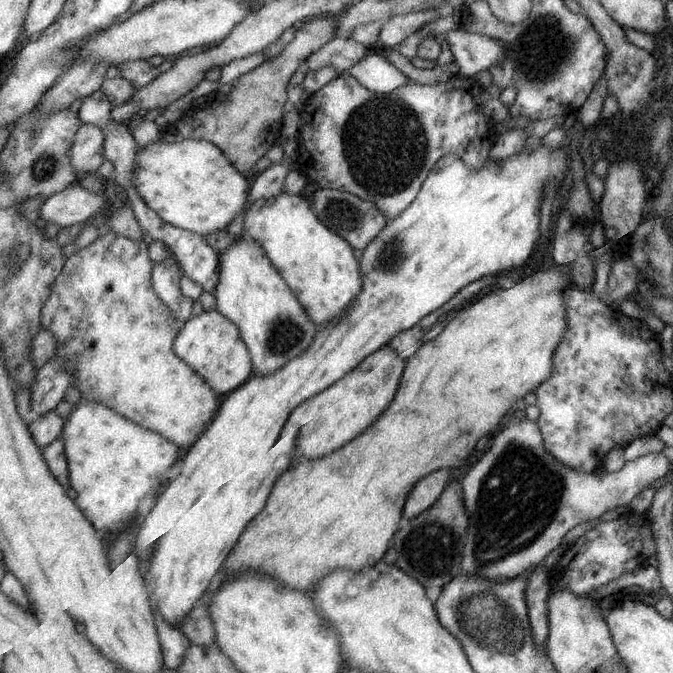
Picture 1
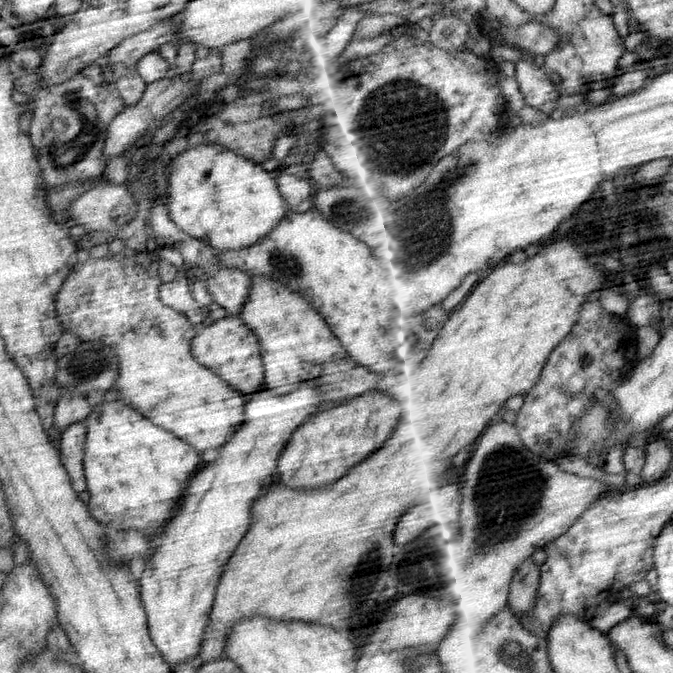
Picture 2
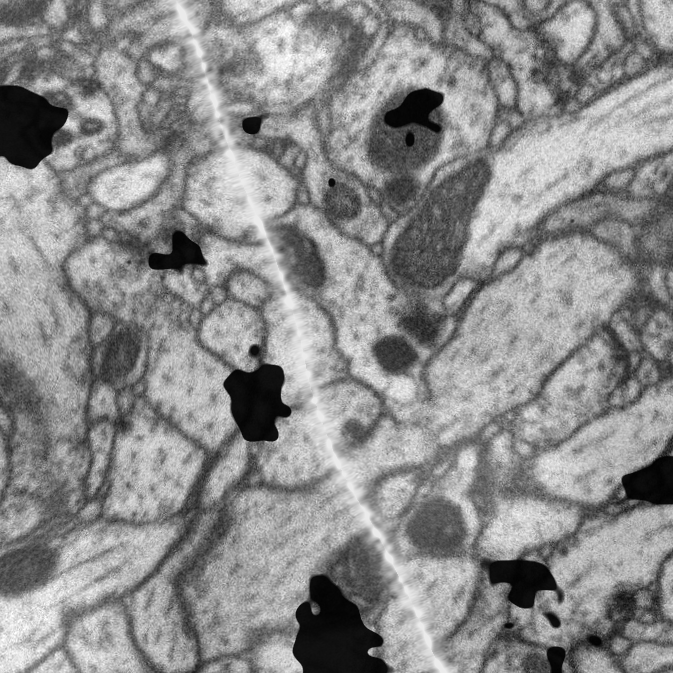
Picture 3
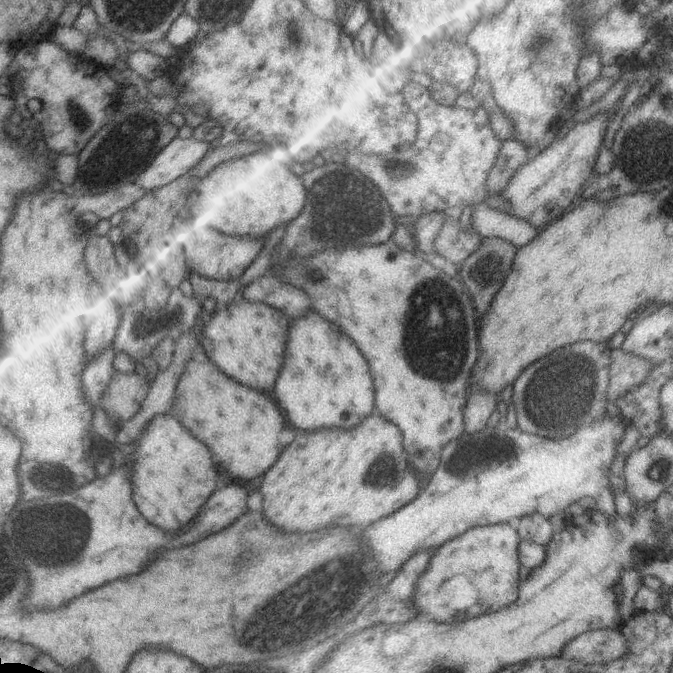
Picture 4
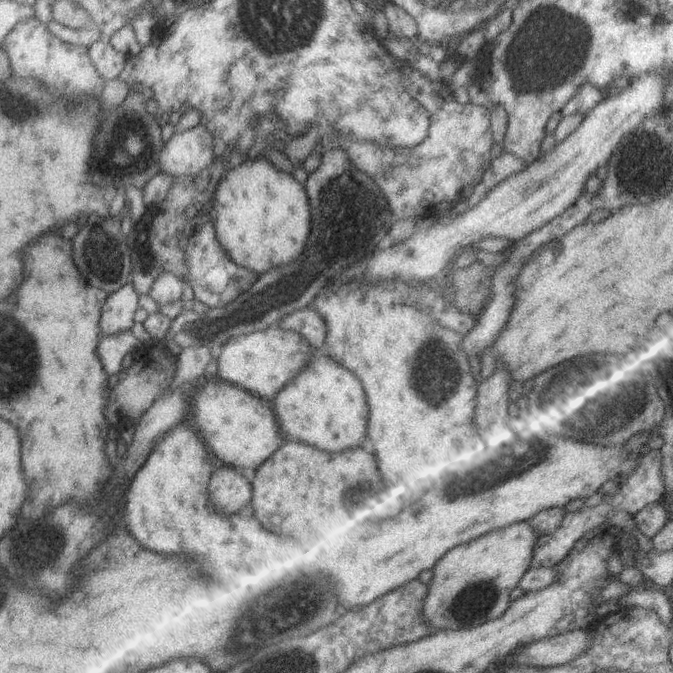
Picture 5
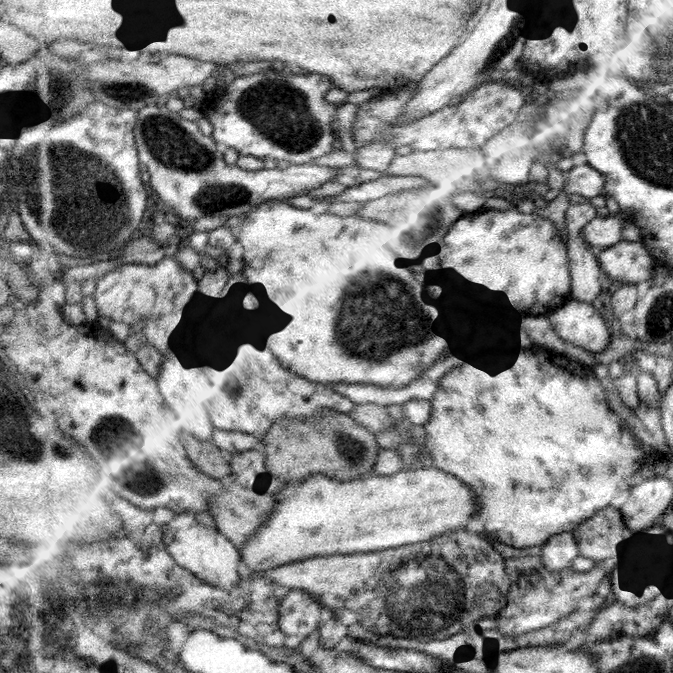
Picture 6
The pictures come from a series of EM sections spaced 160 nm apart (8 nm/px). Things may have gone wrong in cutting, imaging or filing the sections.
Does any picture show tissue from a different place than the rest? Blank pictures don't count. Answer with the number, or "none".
6

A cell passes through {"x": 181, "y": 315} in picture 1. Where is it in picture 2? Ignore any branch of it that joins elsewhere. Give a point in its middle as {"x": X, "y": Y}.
{"x": 176, "y": 294}

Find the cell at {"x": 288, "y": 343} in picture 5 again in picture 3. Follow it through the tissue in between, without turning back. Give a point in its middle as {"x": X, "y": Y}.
{"x": 238, "y": 332}

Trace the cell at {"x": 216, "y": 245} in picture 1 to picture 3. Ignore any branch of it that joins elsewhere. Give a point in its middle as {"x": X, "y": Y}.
{"x": 384, "y": 333}

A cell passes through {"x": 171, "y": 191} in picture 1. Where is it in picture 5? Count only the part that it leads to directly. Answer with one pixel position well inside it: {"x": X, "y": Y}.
{"x": 258, "y": 219}

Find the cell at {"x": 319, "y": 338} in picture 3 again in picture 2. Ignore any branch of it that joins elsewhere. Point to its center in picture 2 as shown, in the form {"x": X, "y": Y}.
{"x": 297, "y": 347}

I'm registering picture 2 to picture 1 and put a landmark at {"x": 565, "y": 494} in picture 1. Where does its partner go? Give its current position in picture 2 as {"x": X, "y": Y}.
{"x": 545, "y": 498}

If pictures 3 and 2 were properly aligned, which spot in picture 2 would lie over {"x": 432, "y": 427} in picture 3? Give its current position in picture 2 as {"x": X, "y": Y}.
{"x": 440, "y": 428}

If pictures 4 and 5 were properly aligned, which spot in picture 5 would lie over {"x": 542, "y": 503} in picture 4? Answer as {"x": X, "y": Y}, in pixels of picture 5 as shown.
{"x": 561, "y": 503}

